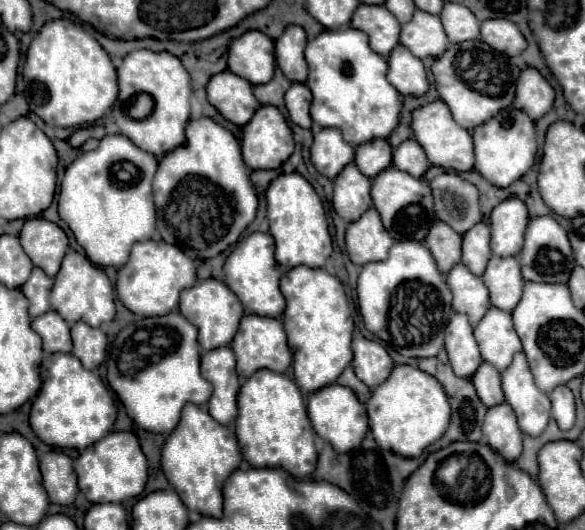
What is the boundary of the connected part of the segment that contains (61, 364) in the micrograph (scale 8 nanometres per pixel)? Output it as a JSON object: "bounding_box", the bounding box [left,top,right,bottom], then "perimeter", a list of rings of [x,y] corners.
{"bounding_box":[30,353,118,451],"perimeter":[[[72,353],[46,355],[40,367],[40,377],[42,389],[32,403],[30,427],[44,443],[82,451],[112,431],[118,415],[112,395],[100,377],[84,369]]]}

